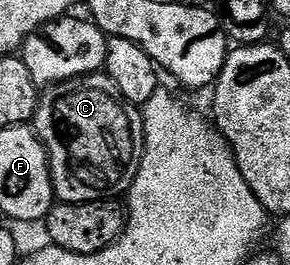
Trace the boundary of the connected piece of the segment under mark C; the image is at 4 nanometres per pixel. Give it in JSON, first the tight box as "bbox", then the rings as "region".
{"bbox":[33,74,143,203],"region":[[[105,74],[78,76],[50,85],[39,97],[33,127],[39,141],[47,148],[51,181],[55,184],[56,197],[62,203],[107,202],[130,192],[143,157],[143,114],[123,97],[121,90],[117,90],[117,86]]]}

